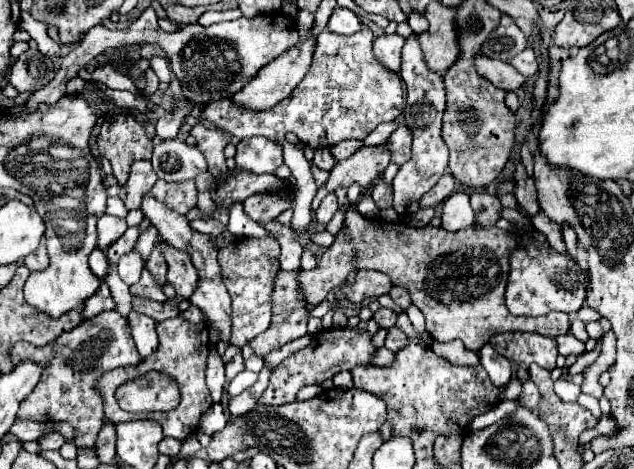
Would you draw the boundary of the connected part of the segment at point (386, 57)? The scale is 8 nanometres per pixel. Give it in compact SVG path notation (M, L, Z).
M392 33L392 35L380 35L374 39L374 57L382 65L386 65L390 71L400 69L400 53L402 53L404 37Z

